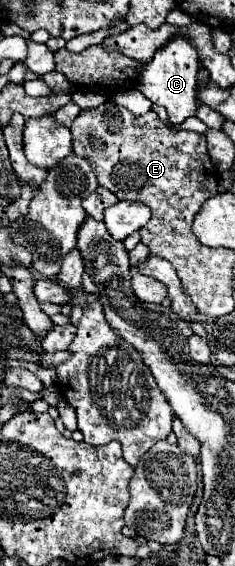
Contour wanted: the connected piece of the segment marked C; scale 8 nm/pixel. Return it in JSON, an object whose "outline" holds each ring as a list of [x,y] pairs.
{"outline":[[[173,38],[165,48],[161,48],[153,62],[143,68],[141,82],[137,84],[137,90],[143,92],[145,98],[149,98],[153,104],[163,106],[167,110],[169,122],[173,126],[181,126],[187,118],[197,114],[197,72],[199,72],[199,60],[197,52],[191,46],[187,38]]]}

